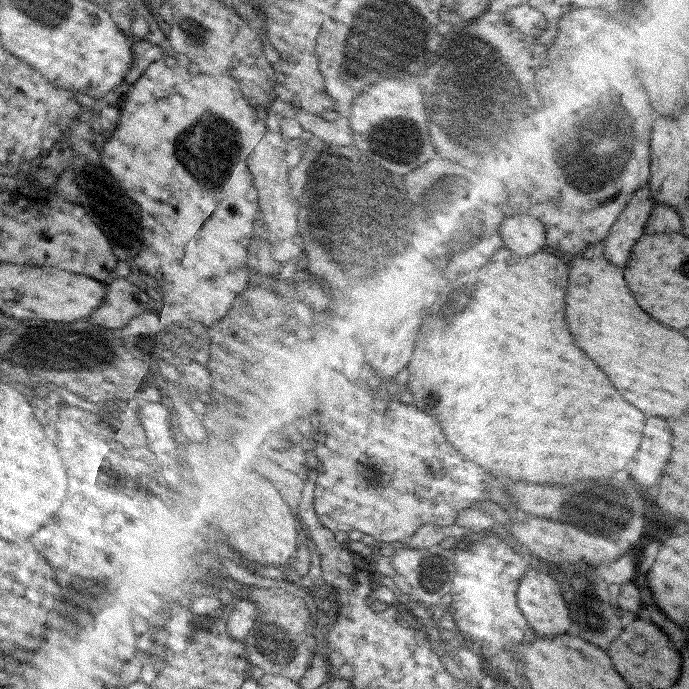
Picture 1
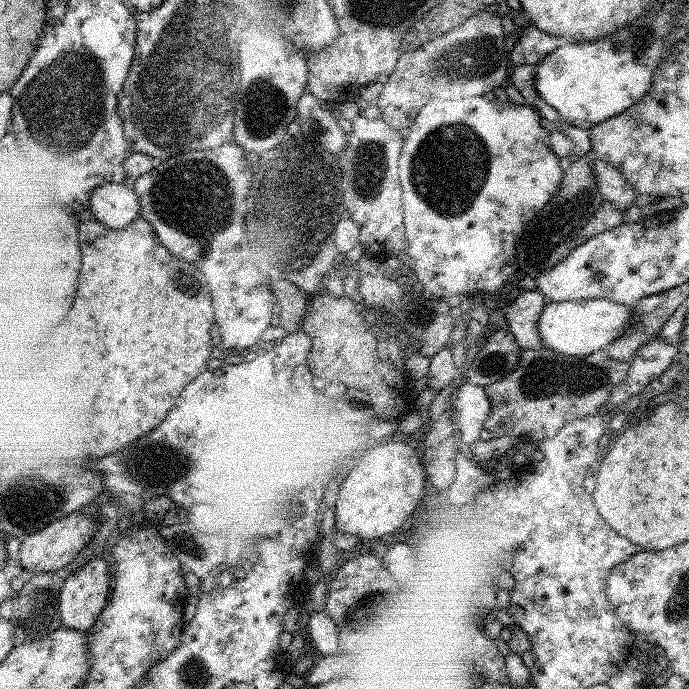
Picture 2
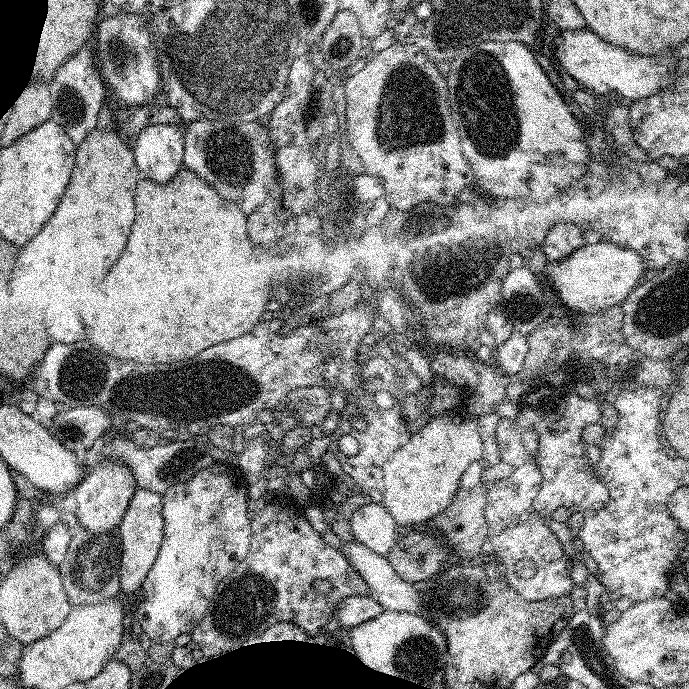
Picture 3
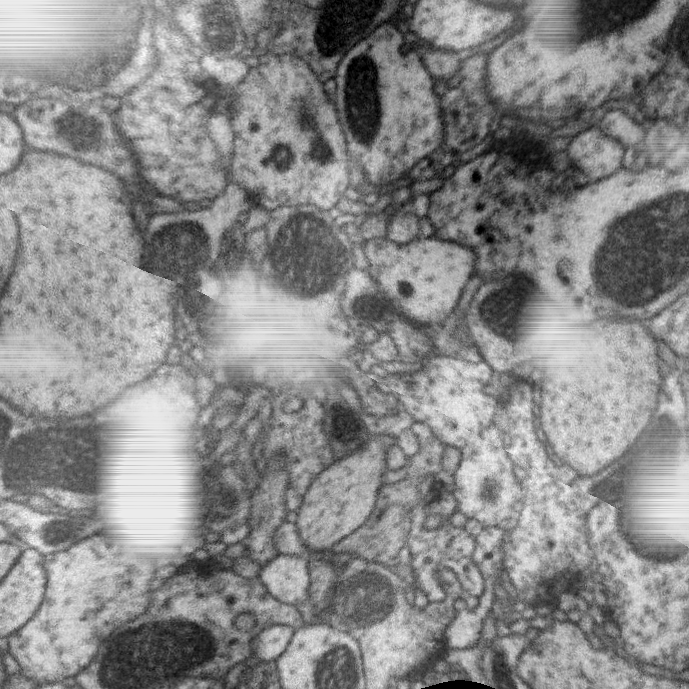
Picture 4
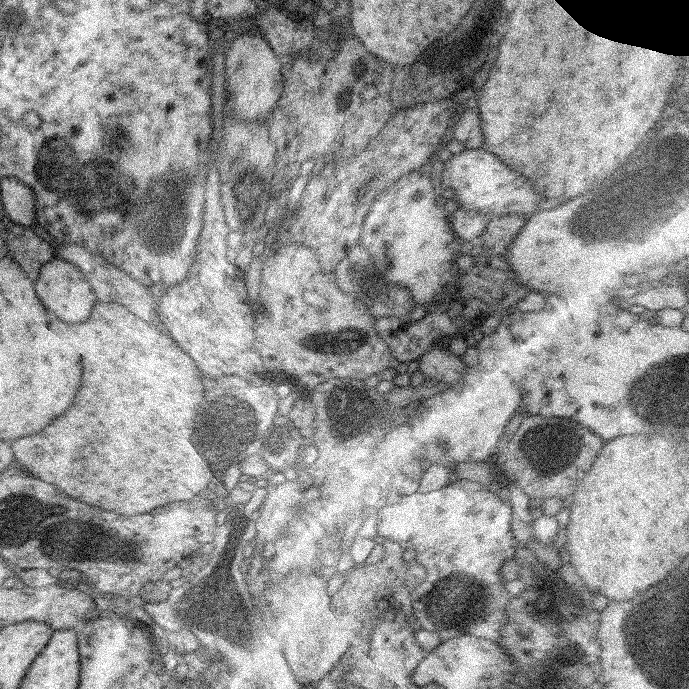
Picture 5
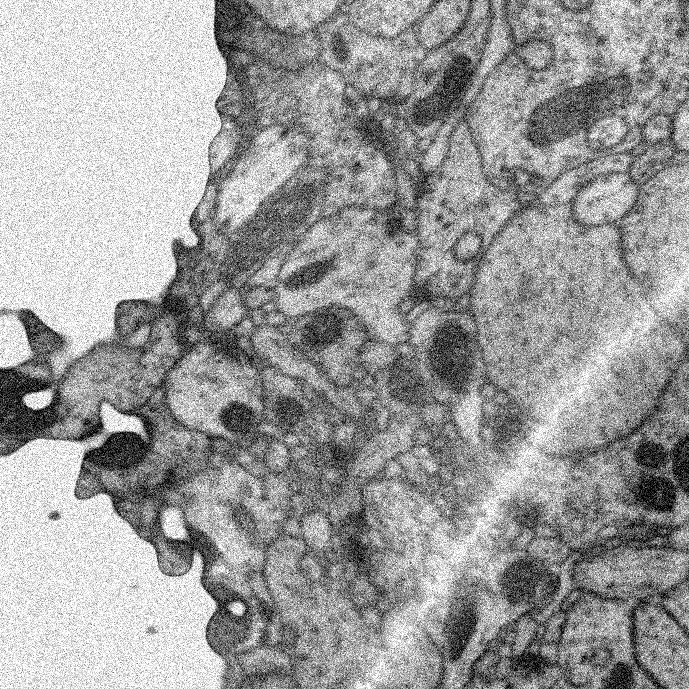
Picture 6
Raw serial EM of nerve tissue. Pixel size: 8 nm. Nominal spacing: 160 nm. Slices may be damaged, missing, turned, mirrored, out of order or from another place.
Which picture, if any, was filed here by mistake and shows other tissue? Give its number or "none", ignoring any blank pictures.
none

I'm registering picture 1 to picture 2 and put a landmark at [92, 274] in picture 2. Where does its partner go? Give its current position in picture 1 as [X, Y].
[541, 304]

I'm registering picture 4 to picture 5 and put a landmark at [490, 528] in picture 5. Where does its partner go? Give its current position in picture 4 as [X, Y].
[483, 405]

